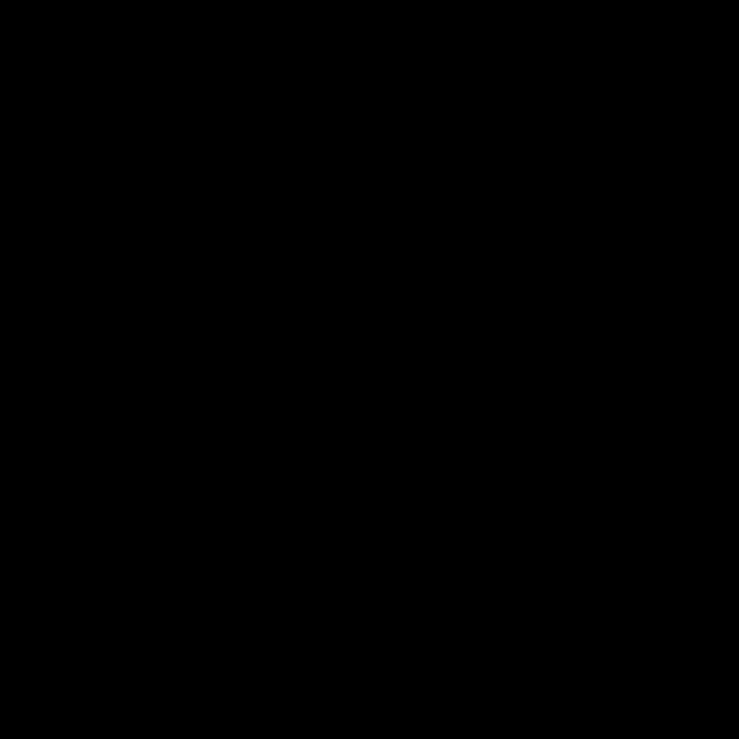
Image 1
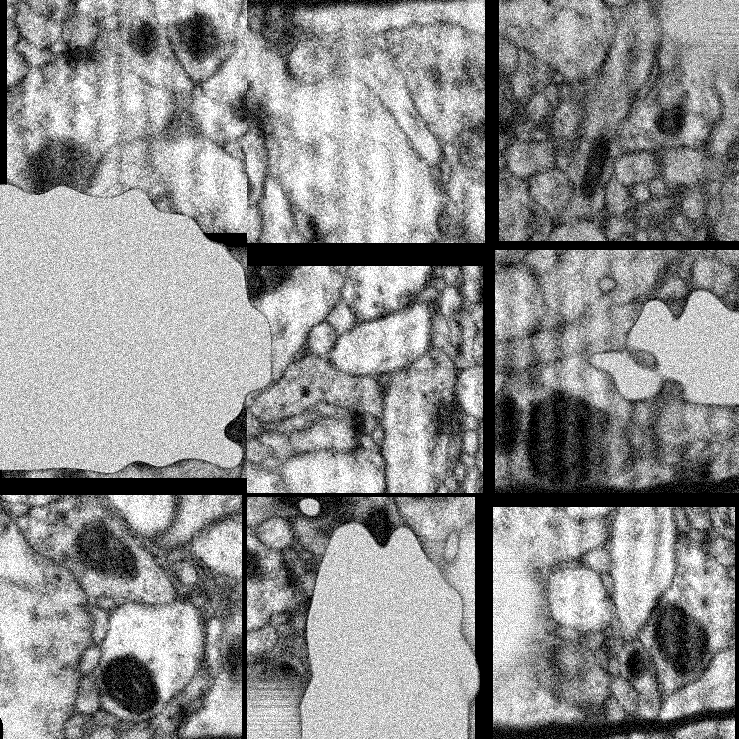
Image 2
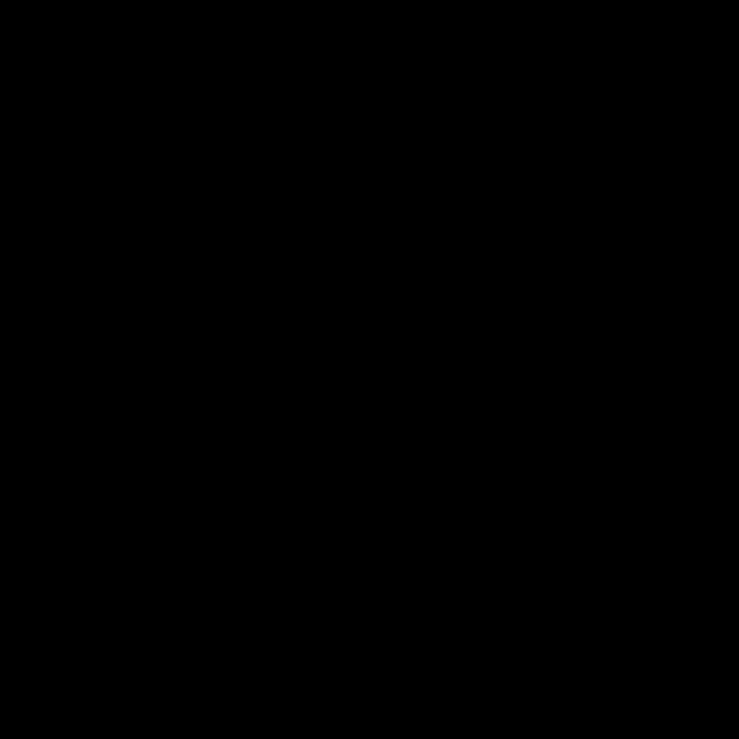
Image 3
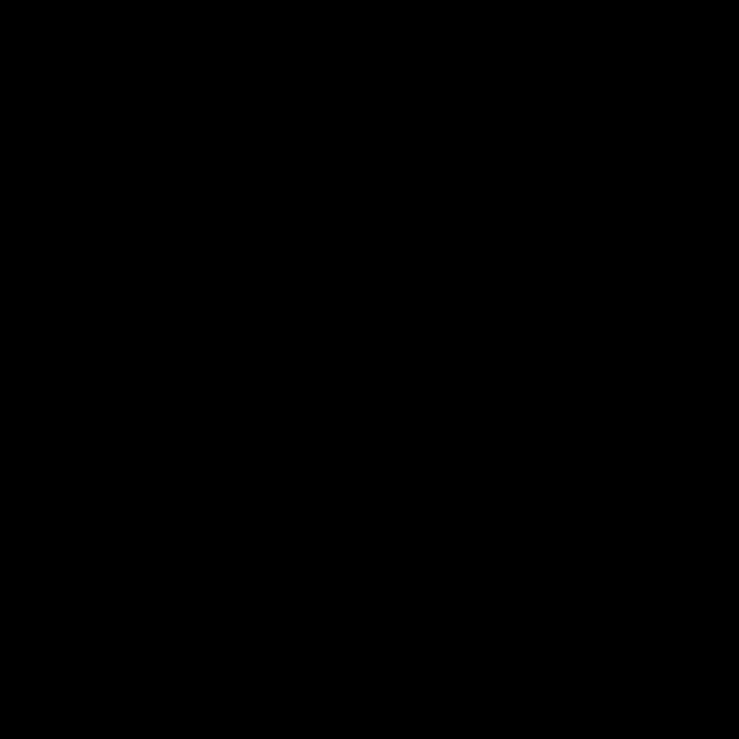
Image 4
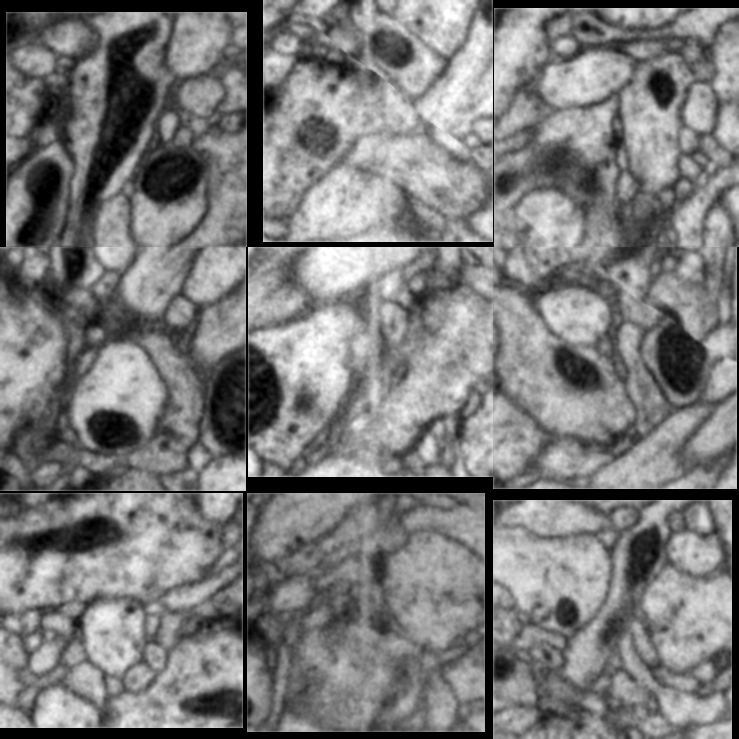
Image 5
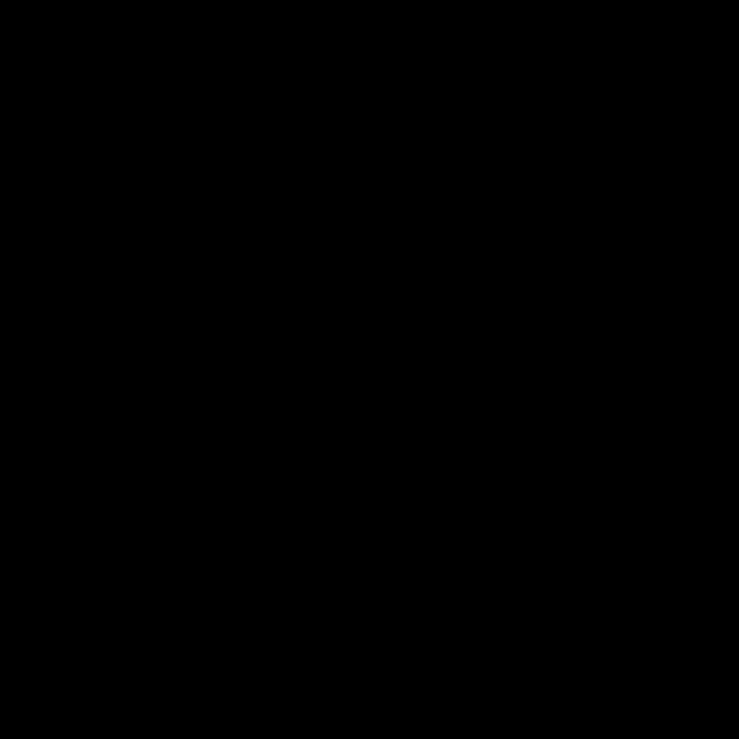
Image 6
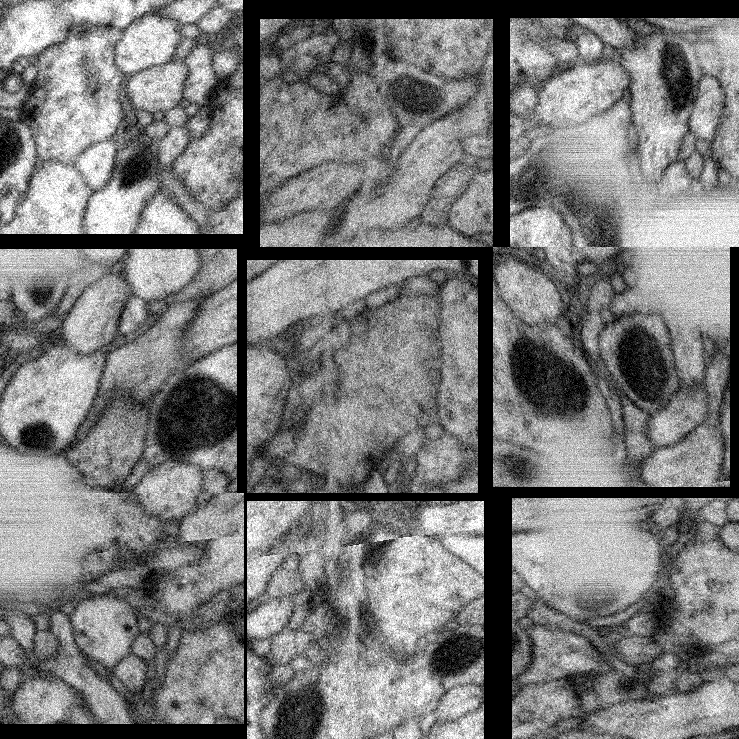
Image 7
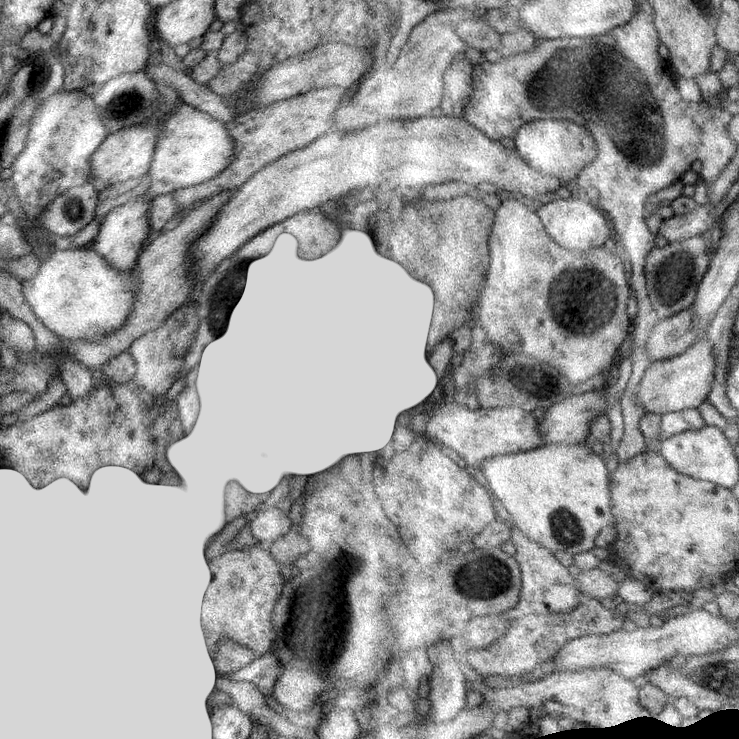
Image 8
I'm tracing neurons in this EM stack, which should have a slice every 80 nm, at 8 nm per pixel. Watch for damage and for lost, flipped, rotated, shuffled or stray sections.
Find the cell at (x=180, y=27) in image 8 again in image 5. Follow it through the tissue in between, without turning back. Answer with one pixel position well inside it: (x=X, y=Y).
(x=200, y=95)

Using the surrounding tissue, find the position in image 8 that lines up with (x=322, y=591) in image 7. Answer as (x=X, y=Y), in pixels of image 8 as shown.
(x=330, y=500)

